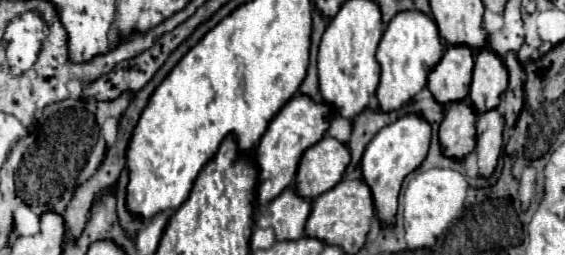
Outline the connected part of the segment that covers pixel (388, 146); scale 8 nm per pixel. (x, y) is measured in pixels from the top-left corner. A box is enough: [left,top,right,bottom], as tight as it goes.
[361,114,431,226]

